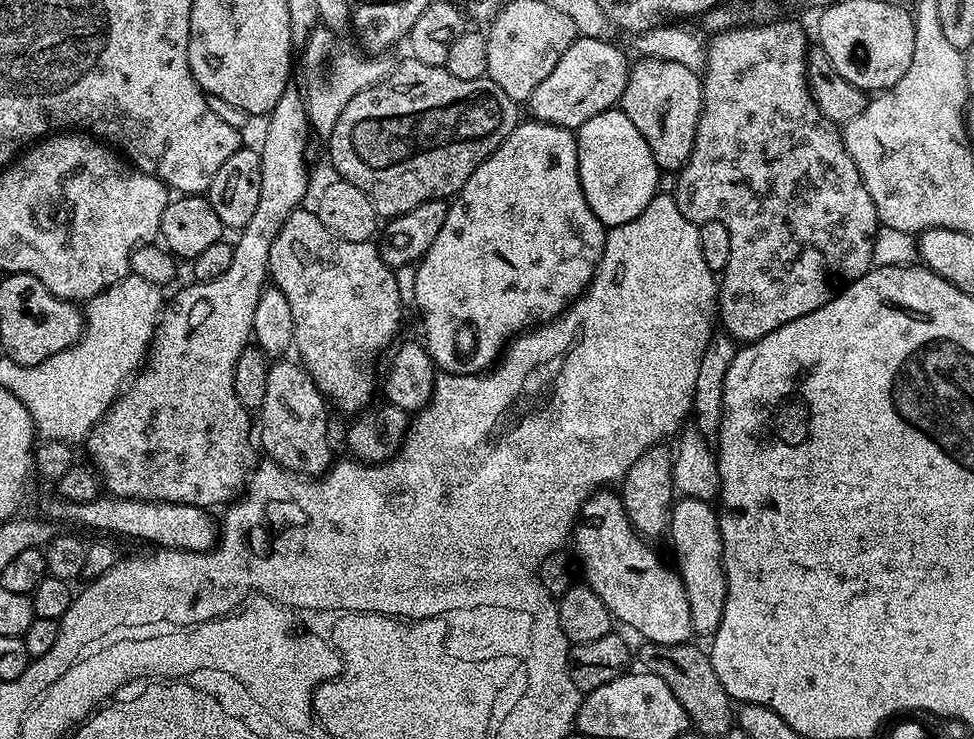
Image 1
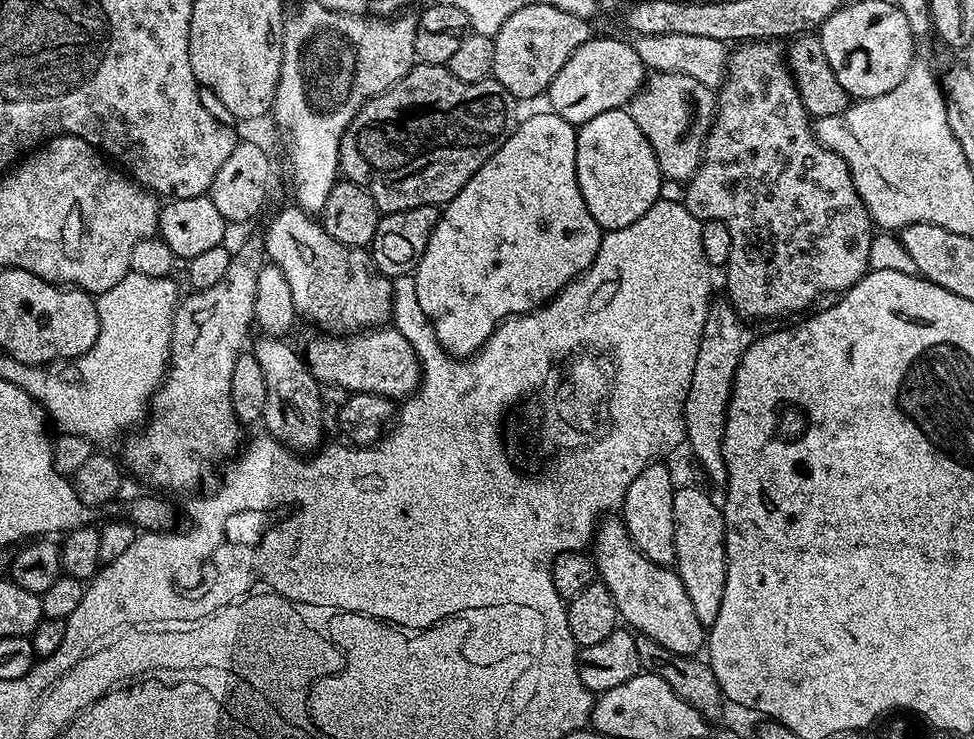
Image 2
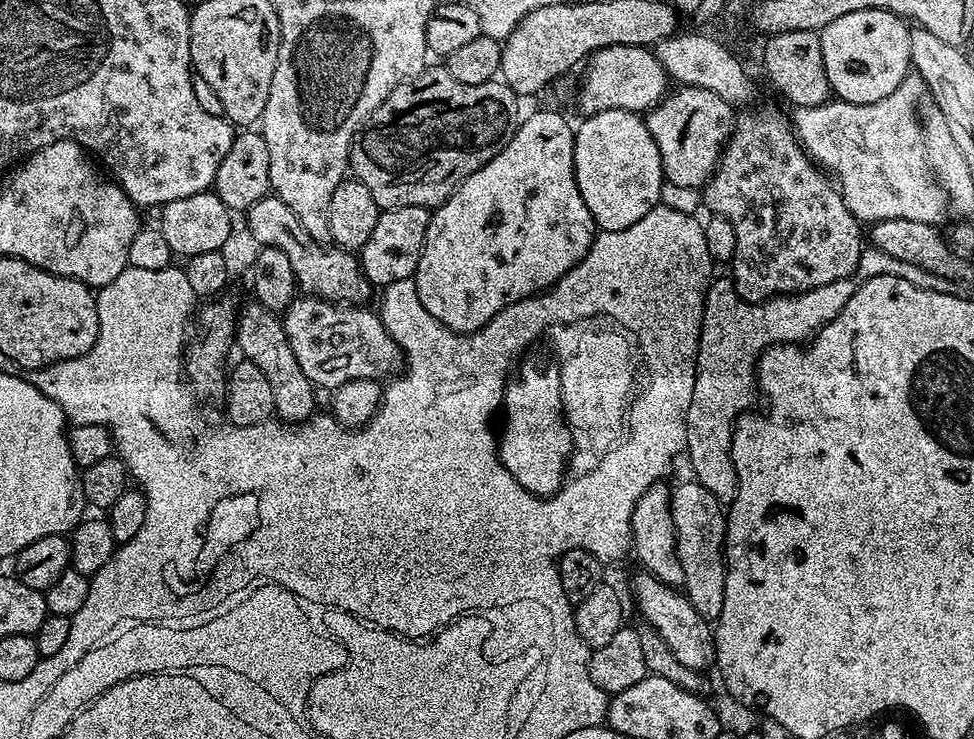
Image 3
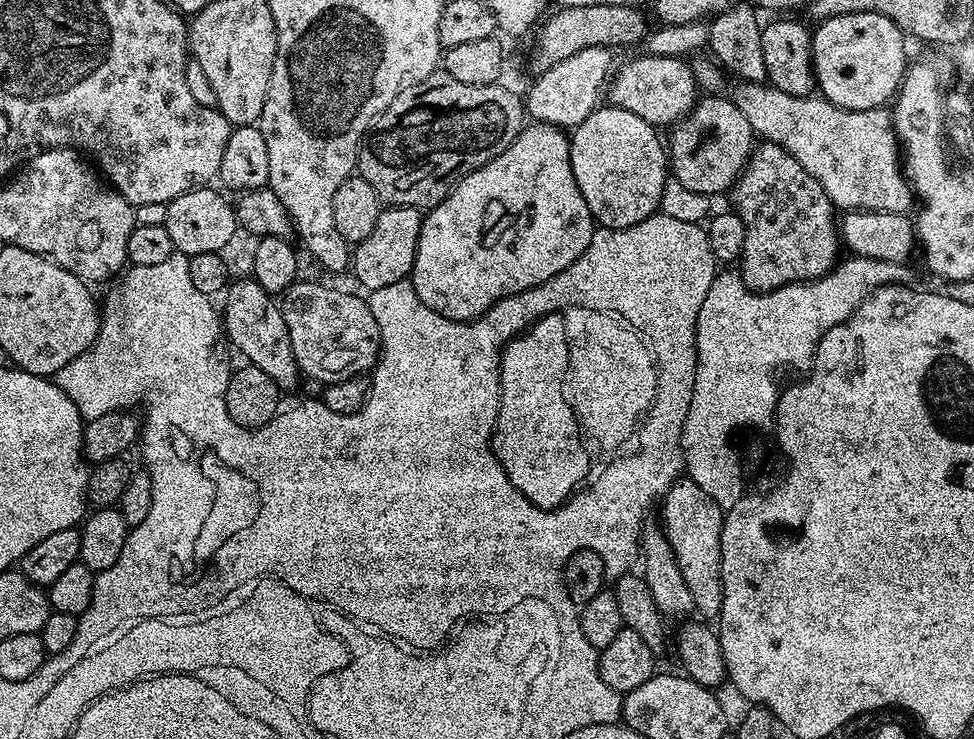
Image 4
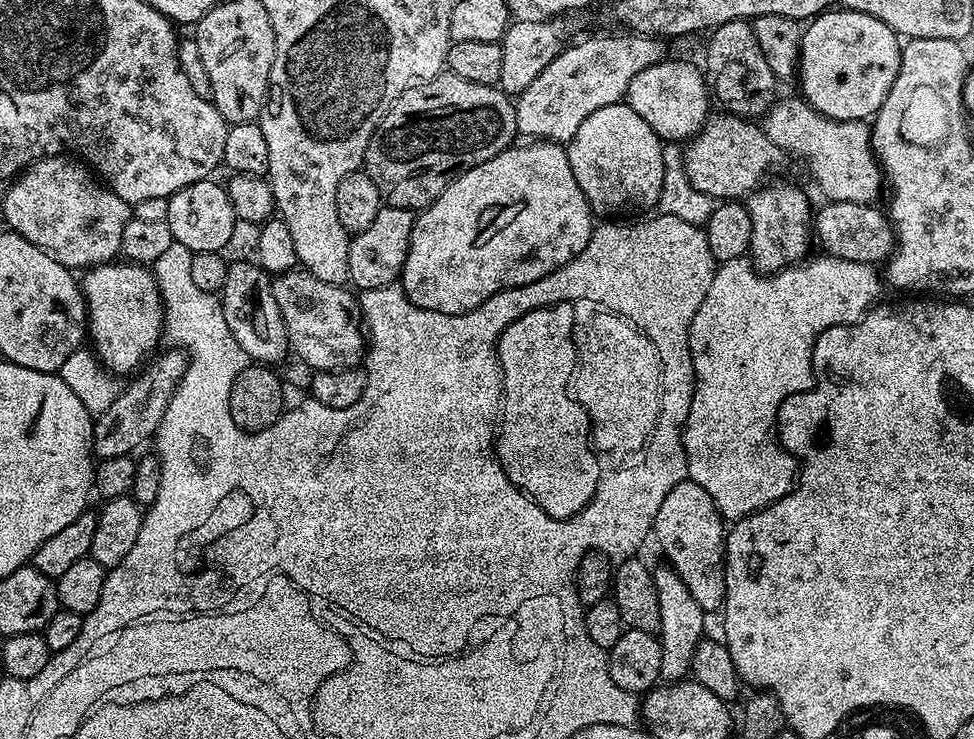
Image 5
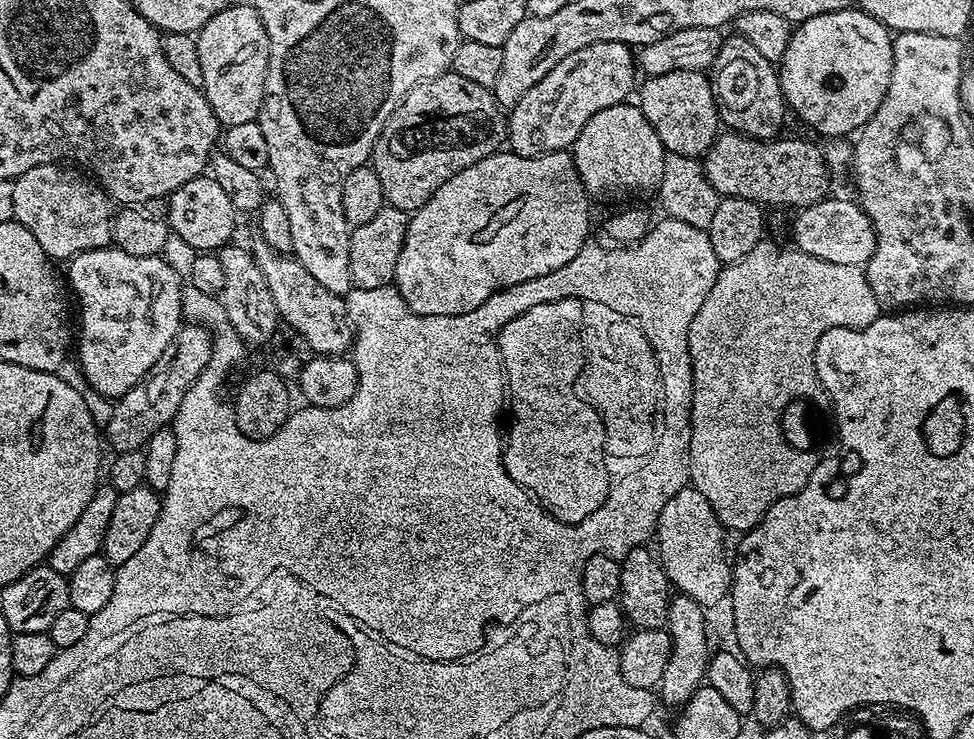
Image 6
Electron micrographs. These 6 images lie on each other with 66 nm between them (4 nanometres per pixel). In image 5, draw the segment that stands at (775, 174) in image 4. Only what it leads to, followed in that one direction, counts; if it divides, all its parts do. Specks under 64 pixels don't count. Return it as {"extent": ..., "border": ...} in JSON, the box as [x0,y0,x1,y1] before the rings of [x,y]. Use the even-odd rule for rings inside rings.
{"extent":[746,184,814,274],"border":[[[796,184],[768,187],[757,188],[746,200],[752,223],[750,259],[756,270],[765,274],[801,263],[809,255],[808,247],[814,244],[814,207],[807,194]]]}

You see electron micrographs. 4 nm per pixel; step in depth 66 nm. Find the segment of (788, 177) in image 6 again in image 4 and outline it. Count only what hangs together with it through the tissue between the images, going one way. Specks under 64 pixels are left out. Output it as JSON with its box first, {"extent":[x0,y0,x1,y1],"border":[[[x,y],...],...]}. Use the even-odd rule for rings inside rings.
{"extent":[666,94,754,198],"border":[[[708,94],[697,99],[692,111],[671,125],[669,132],[672,133],[666,136],[666,155],[671,179],[682,182],[694,194],[709,198],[731,189],[754,147],[754,133],[750,122],[746,122],[746,114],[724,94]]]}

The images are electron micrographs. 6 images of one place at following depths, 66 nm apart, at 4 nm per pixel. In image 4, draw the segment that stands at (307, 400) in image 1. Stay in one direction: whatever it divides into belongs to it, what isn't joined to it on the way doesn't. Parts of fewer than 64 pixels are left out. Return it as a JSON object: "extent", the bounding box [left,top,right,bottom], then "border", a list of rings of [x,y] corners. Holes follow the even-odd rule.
{"extent":[222,278,302,390],"border":[[[245,278],[245,280],[240,280],[235,284],[236,281],[227,289],[228,301],[225,302],[224,308],[222,304],[222,328],[227,339],[228,336],[232,339],[233,346],[245,356],[243,359],[247,363],[262,370],[262,374],[267,374],[281,390],[294,387],[299,380],[302,380],[302,373],[296,364],[294,350],[290,346],[290,330],[286,330],[286,322],[280,312],[280,304],[277,301],[272,301],[275,300],[273,293],[262,290],[262,286],[258,286],[256,280]]]}

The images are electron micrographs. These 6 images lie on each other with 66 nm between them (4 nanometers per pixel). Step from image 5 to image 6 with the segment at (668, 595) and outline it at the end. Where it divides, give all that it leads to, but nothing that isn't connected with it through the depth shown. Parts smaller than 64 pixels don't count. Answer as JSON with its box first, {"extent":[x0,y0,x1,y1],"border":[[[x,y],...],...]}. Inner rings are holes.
{"extent":[658,594,710,710],"border":[[[676,594],[669,599],[666,631],[670,634],[672,649],[658,685],[658,700],[661,705],[669,704],[675,710],[683,709],[685,702],[705,683],[710,647],[708,648],[708,620],[704,616],[707,616],[705,608],[694,602],[694,598]]]}

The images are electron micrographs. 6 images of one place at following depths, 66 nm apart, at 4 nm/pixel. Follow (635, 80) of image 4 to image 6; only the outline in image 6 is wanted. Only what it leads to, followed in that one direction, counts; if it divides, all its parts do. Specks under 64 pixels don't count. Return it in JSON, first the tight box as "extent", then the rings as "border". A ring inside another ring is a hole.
{"extent":[638,70,722,157],"border":[[[674,70],[670,74],[647,77],[643,84],[638,106],[644,111],[646,122],[654,126],[665,153],[703,157],[722,128],[722,113],[712,93],[711,79],[704,72]]]}

